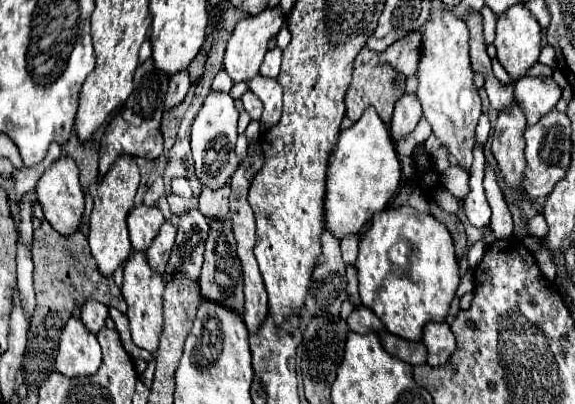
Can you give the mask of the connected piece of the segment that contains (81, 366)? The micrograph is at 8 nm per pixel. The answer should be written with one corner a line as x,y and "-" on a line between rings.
69,318
55,358
55,370
67,378
91,376
101,366
101,346
97,338
85,332
85,326
77,318

